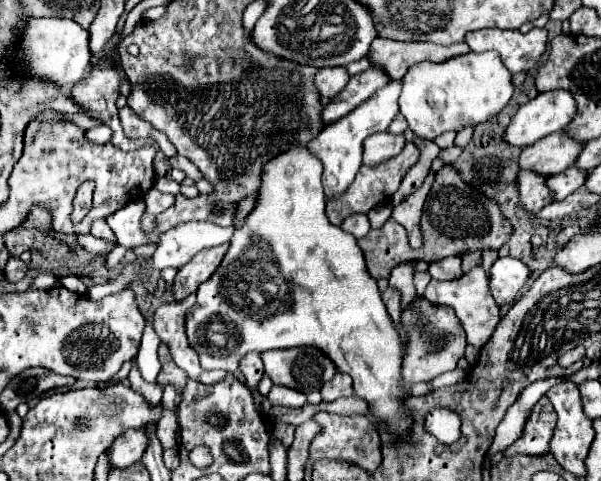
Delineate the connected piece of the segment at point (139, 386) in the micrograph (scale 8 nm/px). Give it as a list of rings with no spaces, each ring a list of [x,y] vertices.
[[[133,366],[133,370],[129,372],[129,382],[131,382],[131,388],[137,390],[137,392],[139,392],[151,406],[159,406],[163,388],[157,386],[157,384],[147,384],[147,382],[141,378],[137,366]]]

